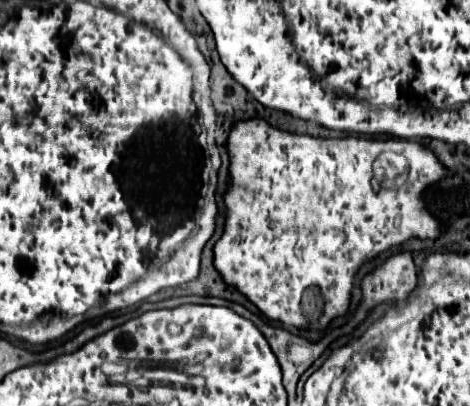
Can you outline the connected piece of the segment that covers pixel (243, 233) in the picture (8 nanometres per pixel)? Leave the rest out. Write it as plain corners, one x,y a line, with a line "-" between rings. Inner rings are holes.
251,118
251,120
239,120
227,138
227,154
231,160
229,166
229,188
223,194
223,202
225,202
225,224
223,224
223,234
221,238
215,242
213,248
213,266
215,270
219,270
221,278
225,280
225,284
237,288
249,302
253,302
269,320
277,320
285,326
293,326
299,330
309,330
309,332
321,332
329,326
329,322
337,316
345,316
349,310
349,302
351,302
351,290
353,290
353,276
355,272
375,260
379,254
383,254
385,250
391,250
403,242
407,242
409,238
419,238
419,240
435,240
441,236
443,232
443,224
439,222
439,218
431,216
431,212
427,210
427,204
423,200
423,192
427,186
443,180
443,176
447,176
447,168
439,162
439,158
435,156
433,150
429,150
427,146
419,144
419,142
409,142
409,140
397,140
397,138
389,138
389,140
371,140
371,138
315,138
309,134
293,134
293,132
283,132
273,128
267,120
263,118
-
383,150
391,150
391,152
401,152
407,160
409,160
409,178
407,182
397,188
397,190
373,190
371,188
371,164
373,160
383,152

